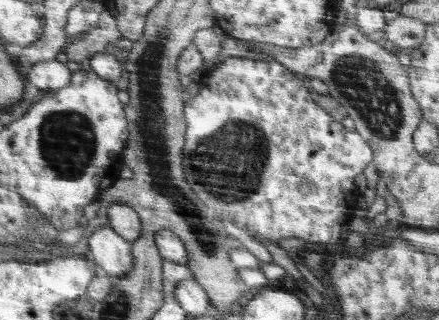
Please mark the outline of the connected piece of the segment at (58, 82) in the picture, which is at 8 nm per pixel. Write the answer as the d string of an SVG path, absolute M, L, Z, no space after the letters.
M57 59L37 62L26 72L27 80L35 84L41 91L65 88L71 80L72 72Z

